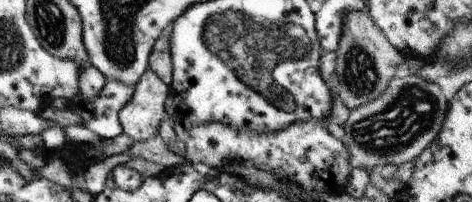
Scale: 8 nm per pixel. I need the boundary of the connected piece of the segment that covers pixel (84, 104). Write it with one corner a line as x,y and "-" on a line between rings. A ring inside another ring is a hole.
107,79
99,95
91,101
77,93
67,101
67,108
79,114
81,125
103,139
117,137
122,132
119,110
131,99
134,87
117,80

